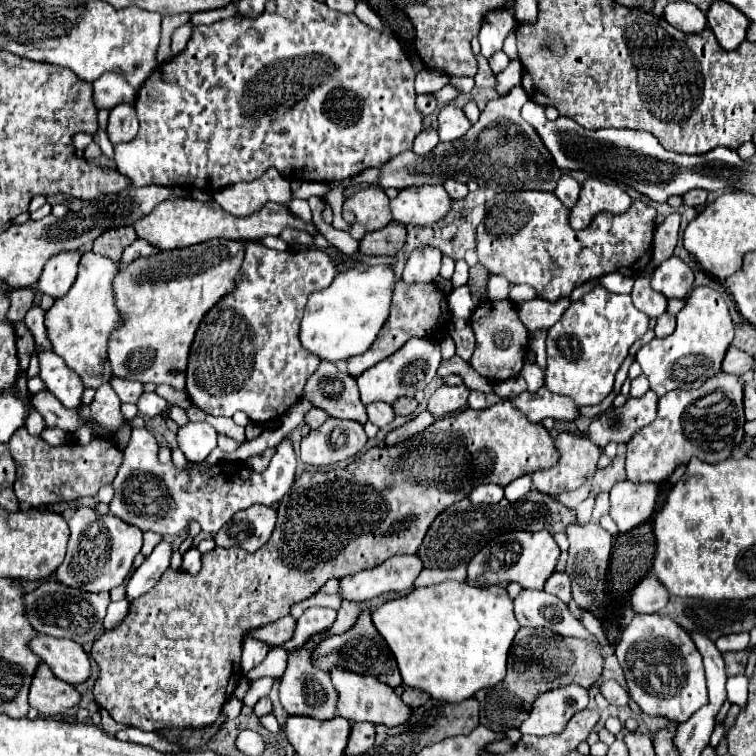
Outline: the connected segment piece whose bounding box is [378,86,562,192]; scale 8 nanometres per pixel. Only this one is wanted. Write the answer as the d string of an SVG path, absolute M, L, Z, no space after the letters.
M522 86L512 88L504 98L494 98L482 110L478 122L454 142L440 142L430 154L418 156L414 152L404 152L392 158L384 168L378 186L382 188L408 188L424 184L444 184L446 180L470 182L476 180L482 188L492 188L494 192L506 190L542 190L554 192L556 182L562 176L562 170L556 168L554 158L544 148L540 136L532 126L526 124L520 116L522 104L528 100L528 94Z

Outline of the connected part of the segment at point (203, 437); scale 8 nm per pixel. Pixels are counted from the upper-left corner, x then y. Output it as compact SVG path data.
M188 422L178 430L178 446L190 462L202 462L216 448L216 436L208 422Z

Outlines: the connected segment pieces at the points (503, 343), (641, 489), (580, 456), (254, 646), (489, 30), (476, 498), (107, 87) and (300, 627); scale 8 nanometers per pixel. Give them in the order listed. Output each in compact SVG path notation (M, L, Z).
M488 300L474 310L470 324L476 334L476 350L472 354L470 366L484 378L492 382L502 382L516 376L516 360L518 360L518 374L520 374L524 364L524 352L528 346L528 330L520 322L516 306L510 304L510 300L498 300L498 302Z
M630 480L614 484L610 490L610 516L620 532L628 532L654 516L658 500L656 484L634 484Z
M558 434L556 448L560 450L560 462L550 470L538 470L532 474L532 484L538 492L558 496L566 490L580 488L594 476L602 448L594 446L586 436Z
M252 638L244 640L244 650L242 650L242 670L252 670L262 662L262 656L266 658L270 646L266 642L258 642Z
M496 10L496 12L490 12L486 16L486 22L478 34L478 40L482 44L482 56L484 58L490 58L494 52L502 50L502 44L504 44L504 38L516 28L516 22L514 18L510 16L510 12L506 10Z
M496 484L474 486L474 490L468 494L468 500L474 504L498 504L502 498L504 498L504 488Z
M106 72L94 82L94 104L98 108L112 110L122 102L134 104L136 90L122 78L122 74Z
M314 606L314 608L306 608L304 614L298 618L296 624L296 634L294 640L282 644L282 648L296 648L300 644L306 642L306 638L318 630L326 630L334 624L336 620L336 610L332 608L322 608L322 606Z

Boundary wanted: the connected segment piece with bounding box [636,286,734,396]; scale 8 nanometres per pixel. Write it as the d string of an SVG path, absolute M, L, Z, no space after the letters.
M698 286L692 290L686 306L678 312L678 326L668 338L654 338L650 344L642 346L636 354L636 362L642 366L646 378L650 380L650 390L664 396L672 390L692 390L702 386L708 378L720 372L722 358L732 344L734 324L724 298L708 288Z

